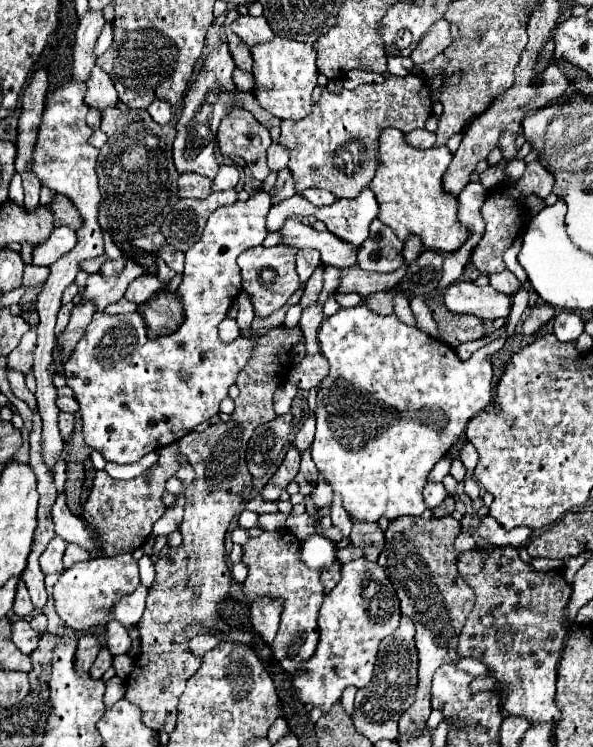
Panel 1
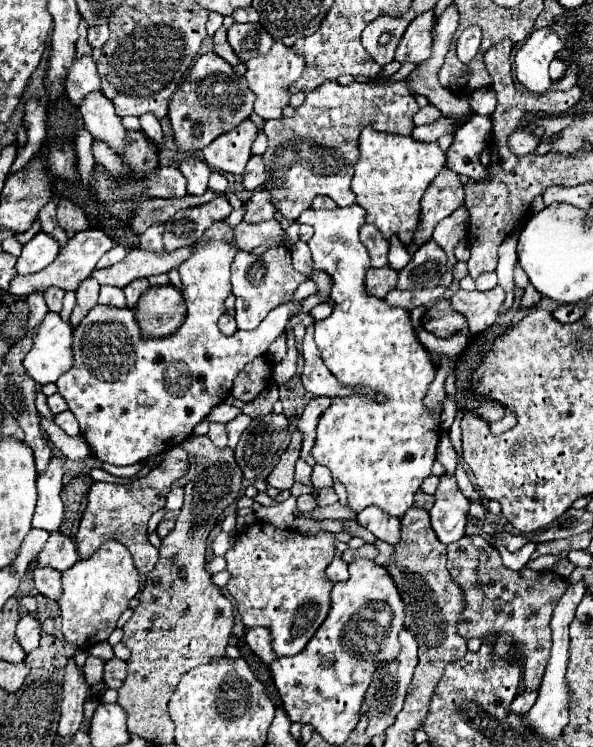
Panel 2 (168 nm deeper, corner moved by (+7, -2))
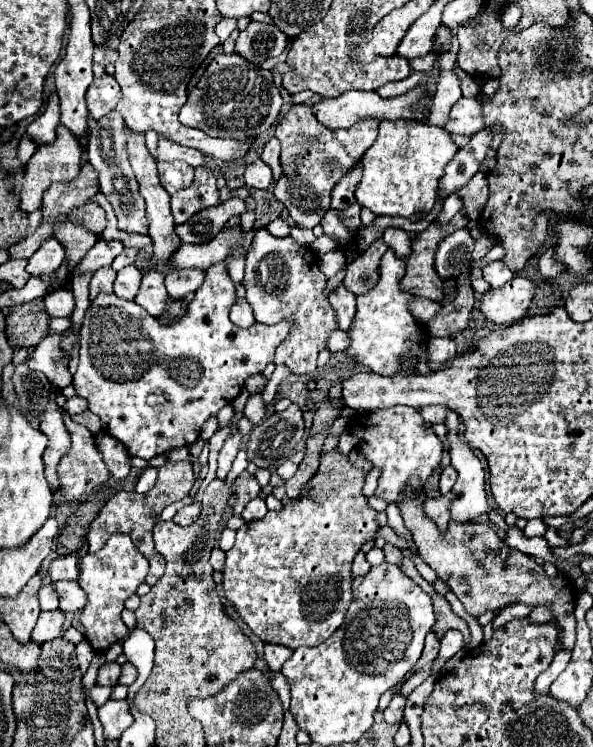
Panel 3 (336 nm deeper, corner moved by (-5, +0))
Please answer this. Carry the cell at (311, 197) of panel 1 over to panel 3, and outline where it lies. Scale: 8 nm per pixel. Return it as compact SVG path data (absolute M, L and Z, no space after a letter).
M362 166L354 168L350 174L346 174L346 178L342 178L342 180L334 186L332 196L330 196L330 198L332 198L332 202L330 202L332 208L336 208L336 210L346 210L346 208L350 208L350 206L356 202L354 190L356 190L356 186L358 186L358 182L360 182L360 176L362 176Z

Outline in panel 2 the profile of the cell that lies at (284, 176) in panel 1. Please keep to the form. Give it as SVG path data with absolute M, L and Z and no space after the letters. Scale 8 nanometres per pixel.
M260 188L252 192L252 198L244 206L244 222L262 222L274 218L276 208L272 208L272 202L268 200L268 190Z

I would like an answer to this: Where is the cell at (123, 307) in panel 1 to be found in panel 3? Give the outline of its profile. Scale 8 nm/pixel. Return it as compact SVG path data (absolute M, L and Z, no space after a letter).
M136 266L122 268L114 282L114 294L124 300L134 300L134 296L138 294L140 280L142 280L142 272Z

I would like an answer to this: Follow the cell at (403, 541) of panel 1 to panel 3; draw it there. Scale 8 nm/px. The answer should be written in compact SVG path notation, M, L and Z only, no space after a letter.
M444 494L438 498L426 498L426 504L424 504L424 514L436 522L440 532L444 532L450 522L450 498L452 494Z

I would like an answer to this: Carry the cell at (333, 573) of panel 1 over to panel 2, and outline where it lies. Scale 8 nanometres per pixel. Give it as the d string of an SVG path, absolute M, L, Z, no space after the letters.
M336 556L336 558L332 560L332 564L328 566L326 574L328 574L328 578L330 578L332 582L348 580L348 562L344 562L340 556Z

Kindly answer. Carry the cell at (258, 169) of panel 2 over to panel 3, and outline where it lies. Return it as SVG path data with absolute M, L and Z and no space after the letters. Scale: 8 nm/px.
M258 158L258 160L254 160L254 162L250 162L250 164L246 166L244 180L246 180L246 184L252 186L252 188L266 190L266 188L270 188L270 184L272 184L272 170L270 170L270 166L268 166L266 162L262 162L262 160Z

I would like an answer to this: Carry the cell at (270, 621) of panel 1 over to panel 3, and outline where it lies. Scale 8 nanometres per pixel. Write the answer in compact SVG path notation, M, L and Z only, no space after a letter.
M264 644L264 660L270 666L270 670L280 670L282 664L292 656L292 650L280 644Z

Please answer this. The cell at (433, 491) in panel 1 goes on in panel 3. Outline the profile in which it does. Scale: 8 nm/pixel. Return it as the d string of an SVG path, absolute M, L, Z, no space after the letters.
M448 466L448 468L442 470L442 474L440 474L440 492L442 494L448 494L452 490L452 486L456 482L456 476L458 474L456 474L456 470L452 466Z

